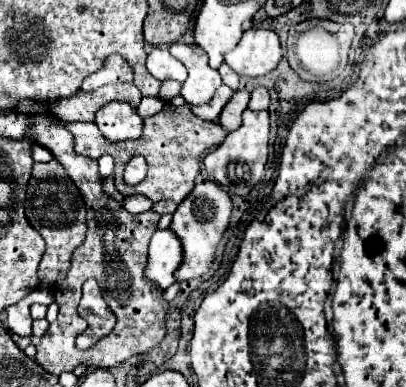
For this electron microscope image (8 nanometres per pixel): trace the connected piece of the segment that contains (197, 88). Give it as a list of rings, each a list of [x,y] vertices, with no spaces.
[[[176,42],[170,46],[170,54],[188,68],[188,78],[182,84],[180,96],[194,106],[206,104],[216,92],[216,88],[220,88],[222,84],[220,74],[208,66],[206,52],[194,44]]]

